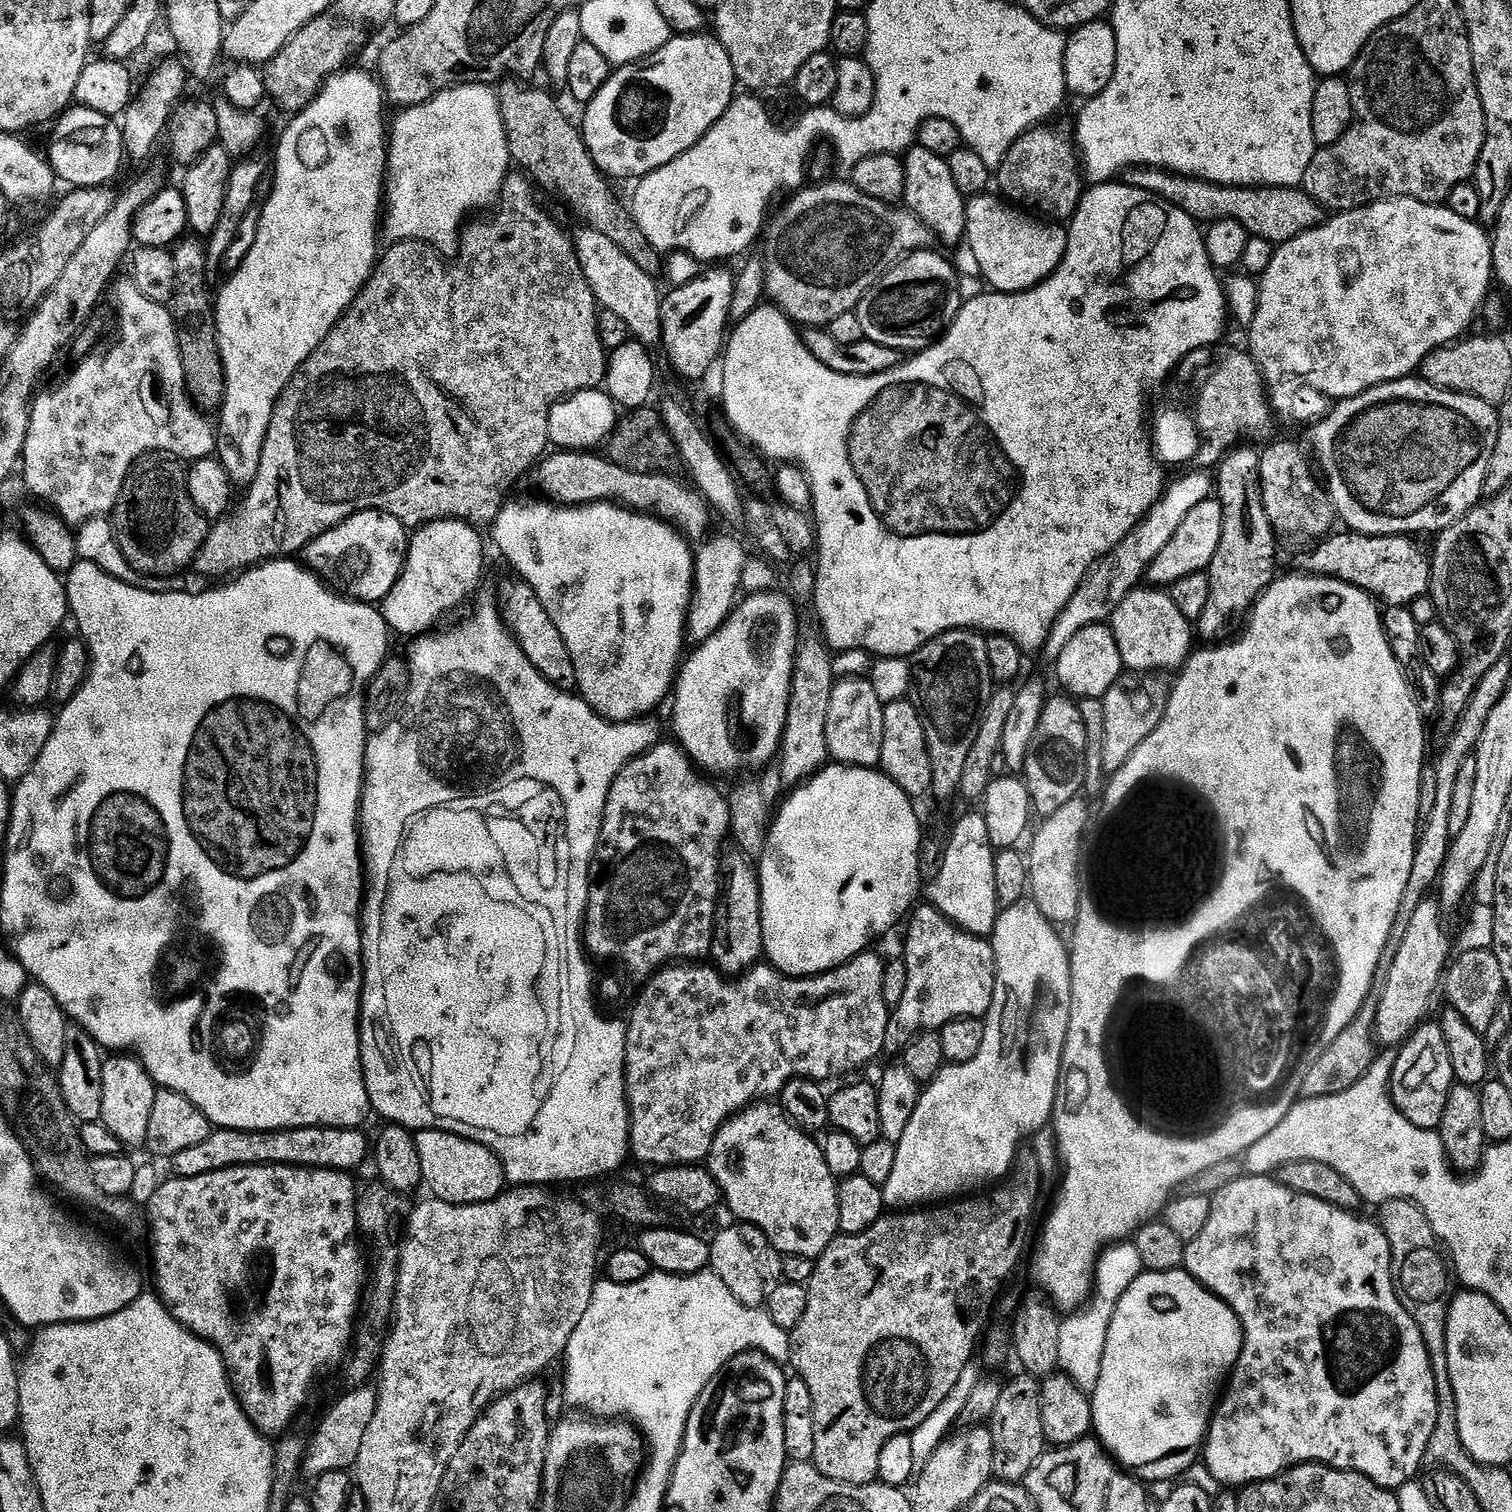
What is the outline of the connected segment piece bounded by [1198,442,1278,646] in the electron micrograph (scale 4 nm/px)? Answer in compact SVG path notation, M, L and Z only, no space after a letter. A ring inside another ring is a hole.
M1248 442L1233 447L1214 472L1214 496L1224 511L1222 542L1218 542L1218 550L1214 550L1214 558L1206 569L1210 582L1210 599L1198 621L1199 639L1201 636L1204 642L1212 646L1231 641L1245 627L1252 607L1277 575L1278 533L1272 527L1262 502L1261 449L1251 446L1256 447Z

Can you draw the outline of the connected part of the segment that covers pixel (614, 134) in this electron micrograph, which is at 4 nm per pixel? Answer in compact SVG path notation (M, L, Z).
M709 34L673 35L672 39L666 42L666 46L659 48L653 56L648 57L646 62L641 62L631 66L617 67L615 71L613 71L612 77L606 82L606 86L602 86L602 88L598 90L597 96L583 109L584 124L582 123L582 131L584 133L584 141L588 147L590 158L596 163L596 169L598 169L599 172L604 173L605 177L611 178L613 181L639 181L641 178L648 176L654 170L658 170L662 166L674 162L674 158L686 154L686 150L693 148L694 145L696 145L697 142L699 142L700 139L714 127L718 122L718 118L722 118L722 114L726 114L726 110L731 106L734 97L737 95L738 83L735 76L734 66L731 65L730 55L727 54L727 50L723 48L715 35L708 35Z

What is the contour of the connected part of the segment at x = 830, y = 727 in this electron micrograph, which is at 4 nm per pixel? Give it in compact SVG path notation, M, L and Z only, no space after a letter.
M837 679L830 694L829 709L826 717L826 746L828 755L837 764L846 764L850 768L876 768L882 758L882 718L883 702L874 694L871 679L842 680Z

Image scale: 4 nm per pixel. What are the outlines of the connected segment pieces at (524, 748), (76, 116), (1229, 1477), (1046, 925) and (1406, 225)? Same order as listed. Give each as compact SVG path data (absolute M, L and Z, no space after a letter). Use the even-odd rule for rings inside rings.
M484 596L484 597L482 597L482 598L481 598L481 600L480 600L480 601L478 601L478 602L477 602L477 604L476 604L476 613L474 613L474 614L473 614L473 616L472 616L472 617L470 617L470 618L469 618L469 620L464 620L464 621L462 621L462 622L461 622L461 624L460 624L460 625L458 625L458 626L457 626L457 628L448 628L448 629L446 629L446 630L445 630L445 632L438 632L438 631L439 631L439 630L432 630L432 631L429 631L429 632L428 632L428 633L427 633L427 634L425 634L425 635L419 635L419 636L417 636L417 637L415 637L415 639L413 639L413 640L412 640L412 641L411 641L411 643L409 643L409 644L412 644L412 645L410 645L410 646L409 646L409 648L408 648L408 658L406 658L406 665L407 665L407 667L408 667L408 690L407 690L407 693L406 693L406 708L407 708L407 704L408 704L408 712L409 712L409 716L408 716L408 732L407 732L407 730L406 730L406 729L404 729L404 728L403 728L403 726L402 726L402 725L400 725L400 724L399 724L399 722L393 722L393 723L391 723L391 724L387 724L387 725L386 725L386 726L385 726L385 728L382 728L382 729L379 729L379 731L377 731L377 732L376 732L376 733L375 733L375 734L372 734L372 735L369 735L369 738L368 738L368 745L367 745L367 746L366 746L366 750L365 750L365 751L364 751L364 789L363 789L363 790L362 790L362 794L361 794L361 795L360 795L360 843L361 843L361 845L362 845L362 863L363 863L363 866L364 866L364 874L365 874L365 877L366 877L366 887L365 887L365 890L364 890L364 902L363 902L363 905L362 905L362 935L363 935L363 938L364 938L364 989L363 989L363 990L362 990L362 994L361 994L361 995L360 995L360 1061L361 1061L361 1062L362 1062L362 1066L363 1066L363 1067L364 1067L364 1085L365 1085L365 1086L366 1086L366 1090L367 1090L367 1091L368 1091L368 1102L369 1102L369 1105L370 1105L370 1108L371 1108L371 1111L372 1111L372 1112L373 1112L373 1113L375 1113L375 1115L376 1115L376 1112L377 1112L377 1114L378 1114L378 1115L380 1115L380 1116L381 1116L381 1118L382 1118L382 1119L384 1119L384 1122L387 1122L387 1123L388 1123L388 1124L399 1124L399 1125L400 1125L400 1127L401 1127L401 1128L406 1128L406 1129L409 1129L409 1130L435 1130L435 1131L438 1131L438 1132L444 1132L444 1124L452 1124L452 1131L454 1131L454 1130L455 1130L455 1129L456 1129L456 1128L460 1128L460 1124L468 1124L468 1128L476 1128L476 1120L480 1120L480 1124L484 1124L484 1120L488 1120L488 1128L496 1128L496 1132L504 1132L504 1136L508 1136L508 1132L512 1132L512 1136L520 1136L520 1132L524 1132L524 1128L528 1128L528 1120L532 1120L532 1112L536 1112L536 1092L532 1092L532 1088L536 1088L536 1080L532 1080L532 1076L536 1076L536 1072L532 1072L532 1064L524 1064L524 1036L532 1036L532 1032L520 1032L520 1028L528 1028L528 1024L532 1024L532 1020L544 1020L544 1012L540 1012L540 1004L536 1004L536 996L532 996L532 980L536 980L536 972L540 972L540 960L544 960L544 947L545 947L545 946L546 946L546 938L547 938L547 937L548 937L548 935L549 935L549 933L548 933L548 932L547 932L547 931L546 931L546 929L544 929L544 916L560 916L560 915L562 915L562 914L563 914L563 912L564 912L564 911L566 911L566 910L567 910L567 908L568 908L568 879L570 879L570 878L571 878L571 876L572 876L572 867L574 867L574 866L575 866L575 864L576 864L576 860L584 860L584 862L588 862L588 861L591 861L591 859L592 859L592 856L593 856L593 854L595 854L595 852L596 852L596 843L598 843L598 842L599 842L599 840L600 840L600 818L601 818L601 815L602 815L602 812L601 812L601 808L602 808L602 800L601 800L601 797L605 797L605 796L608 796L608 795L609 795L609 794L610 794L610 786L611 786L611 785L612 785L612 783L613 783L613 782L614 782L614 778L615 778L615 777L616 777L616 776L617 776L617 774L619 774L619 772L621 772L621 770L623 770L623 768L624 768L624 765L625 765L625 764L627 764L627 763L628 763L628 761L629 761L629 759L630 759L630 758L631 758L631 757L633 757L633 756L639 756L639 755L641 755L641 754L643 754L643 753L645 753L645 752L647 752L647 751L648 751L648 749L649 749L649 748L651 748L651 747L652 747L652 745L653 745L653 743L654 743L654 738L656 738L656 737L652 737L652 736L656 736L656 735L658 735L658 734L659 734L659 732L660 732L660 724L659 724L659 722L658 722L658 721L656 721L656 720L652 720L652 719L656 719L656 718L641 718L641 719L638 719L638 720L629 720L629 721L628 721L628 723L627 723L627 724L618 724L618 723L615 723L615 722L609 722L609 721L607 721L607 720L605 720L605 719L604 719L604 717L603 717L603 716L599 716L599 714L597 714L597 712L596 712L596 711L595 711L595 710L594 710L594 709L593 709L593 708L592 708L592 707L591 707L591 706L590 706L590 705L589 705L589 704L588 704L588 703L586 703L586 702L585 702L585 700L584 700L584 699L582 699L582 698L581 698L581 697L580 697L580 696L579 696L579 695L576 695L576 694L565 694L565 693L562 693L562 692L559 692L559 691L558 691L558 689L557 689L557 688L556 688L556 687L555 687L555 686L554 686L554 685L552 685L552 684L551 684L551 683L550 683L550 682L546 682L546 678L542 678L542 674L538 674L538 670L534 670L534 669L533 669L533 668L532 668L532 664L531 664L531 663L530 663L530 662L529 662L529 660L528 660L528 659L527 659L527 658L526 658L526 654L522 654L522 650L521 650L521 649L520 649L520 648L519 648L519 647L518 647L518 645L516 645L516 640L515 640L515 638L513 638L513 637L512 637L512 633L511 633L511 632L509 632L509 630L508 630L508 627L507 627L507 626L505 626L505 624L504 624L504 617L503 617L503 616L501 616L501 615L500 615L500 609L499 609L499 607L498 607L498 604L497 604L497 601L496 601L496 600L495 600L495 599L493 599L493 597L492 597L492 600L491 600L491 598L490 598L490 597L488 597L488 596ZM588 780L589 780L589 782L590 782L590 783L592 783L592 784L596 784L596 788L597 788L597 790L598 790L598 791L600 791L600 793L599 793L599 795L600 795L600 796L601 796L601 797L600 797L600 796L599 796L599 795L598 795L598 796L597 796L597 797L596 797L596 796L588 796Z
M72 106L55 121L46 159L56 176L73 189L102 188L119 174L126 155L121 125L106 114L87 107Z
M1240 1174L1237 1180L1232 1180L1217 1195L1211 1197L1212 1205L1210 1206L1210 1216L1206 1221L1206 1226L1196 1238L1184 1245L1185 1256L1183 1262L1183 1271L1189 1272L1190 1275L1203 1288L1209 1288L1226 1306L1234 1310L1234 1314L1240 1320L1240 1325L1244 1331L1244 1345L1242 1354L1238 1362L1232 1368L1232 1374L1219 1397L1216 1410L1212 1413L1212 1423L1208 1425L1208 1438L1202 1445L1202 1464L1208 1467L1208 1472L1217 1480L1220 1486L1231 1486L1233 1489L1240 1490L1250 1484L1259 1484L1262 1480L1272 1480L1276 1476L1281 1476L1289 1468L1295 1468L1298 1464L1329 1464L1332 1468L1341 1468L1347 1472L1357 1472L1366 1478L1370 1478L1378 1486L1398 1490L1402 1485L1415 1481L1417 1479L1416 1471L1423 1465L1426 1460L1426 1453L1430 1446L1430 1434L1434 1434L1434 1426L1438 1422L1438 1398L1436 1397L1436 1387L1434 1386L1434 1370L1430 1366L1430 1356L1426 1354L1426 1346L1422 1342L1422 1330L1418 1330L1418 1322L1406 1314L1402 1302L1398 1302L1398 1294L1394 1290L1392 1281L1392 1247L1386 1238L1386 1234L1380 1229L1379 1223L1375 1219L1367 1220L1364 1214L1347 1212L1338 1206L1330 1206L1330 1202L1322 1202L1318 1198L1310 1198L1306 1194L1298 1194L1286 1186L1282 1186L1280 1181L1272 1176L1249 1176Z
M1021 902L1003 909L996 917L996 925L990 937L990 943L996 955L996 978L1001 989L1008 991L1008 1016L1004 1016L996 1024L996 1033L986 1034L982 1038L982 1050L970 1058L970 1062L965 1064L948 1064L940 1069L940 1073L927 1084L920 1093L920 1101L914 1116L910 1120L900 1141L896 1145L894 1154L894 1170L890 1170L890 1178L882 1185L884 1207L888 1210L912 1210L917 1206L927 1205L929 1202L948 1202L953 1198L963 1197L965 1194L975 1193L983 1184L988 1184L991 1180L1000 1180L1012 1168L1012 1163L1016 1160L1016 1147L1024 1139L1035 1137L1037 1132L1049 1127L1054 1110L1054 1098L1056 1097L1056 1087L1060 1081L1060 1063L1064 1053L1064 1043L1068 1033L1068 1023L1070 1022L1070 990L1072 989L1072 971L1070 970L1070 952L1060 941L1060 936L1056 932L1052 921L1047 920L1044 915L1037 910L1035 904L1031 902Z
M1399 196L1393 200L1376 200L1361 208L1351 208L1348 212L1338 212L1329 215L1324 223L1306 230L1306 234L1298 234L1290 242L1279 245L1275 249L1269 268L1258 280L1258 299L1256 313L1253 314L1248 332L1248 344L1251 356L1264 376L1269 401L1277 414L1290 414L1295 408L1296 394L1308 388L1329 396L1332 402L1349 400L1366 390L1391 380L1402 380L1411 377L1419 369L1431 352L1439 352L1445 346L1461 339L1469 331L1472 319L1483 309L1488 287L1493 287L1494 273L1492 271L1493 241L1475 220L1467 220L1454 214L1447 206L1427 204L1409 196Z

